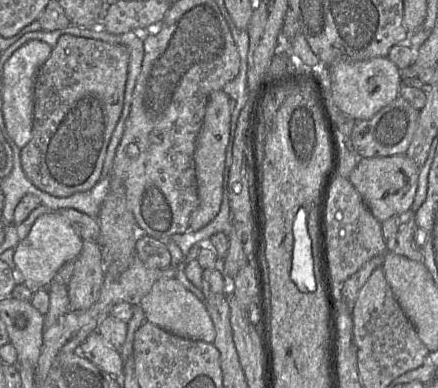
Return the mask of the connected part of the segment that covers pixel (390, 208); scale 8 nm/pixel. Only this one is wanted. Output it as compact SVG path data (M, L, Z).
M405 153L373 158L361 158L349 176L349 181L361 195L372 215L381 223L411 209L420 168Z

